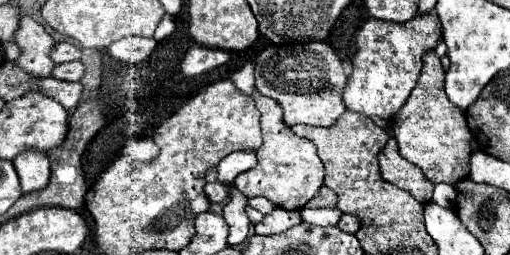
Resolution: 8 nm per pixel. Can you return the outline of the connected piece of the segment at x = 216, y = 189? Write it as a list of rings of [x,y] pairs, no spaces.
[[[210,182],[206,184],[206,194],[210,198],[210,202],[222,202],[228,198],[228,186],[226,184],[220,184],[220,182]]]

